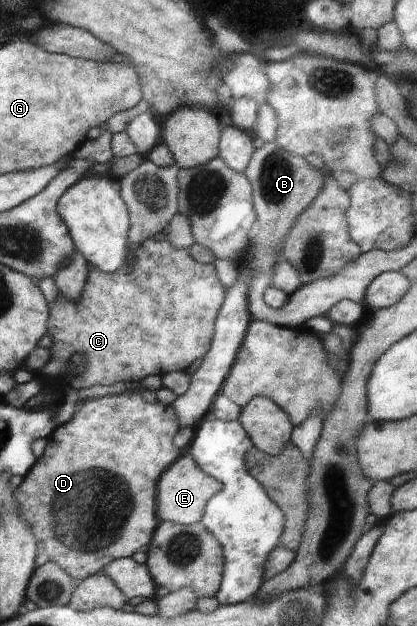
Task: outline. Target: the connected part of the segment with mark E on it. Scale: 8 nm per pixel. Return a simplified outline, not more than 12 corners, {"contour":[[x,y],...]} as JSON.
{"contour":[[183,455],[159,482],[158,516],[202,521],[223,484]]}

